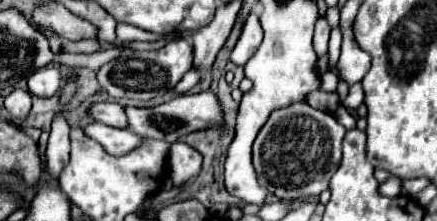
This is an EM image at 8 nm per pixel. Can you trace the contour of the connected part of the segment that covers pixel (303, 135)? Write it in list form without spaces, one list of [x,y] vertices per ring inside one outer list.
[[[306,101],[276,109],[260,129],[252,147],[258,183],[282,201],[320,195],[342,161],[344,135],[346,129],[334,115],[310,107]]]

